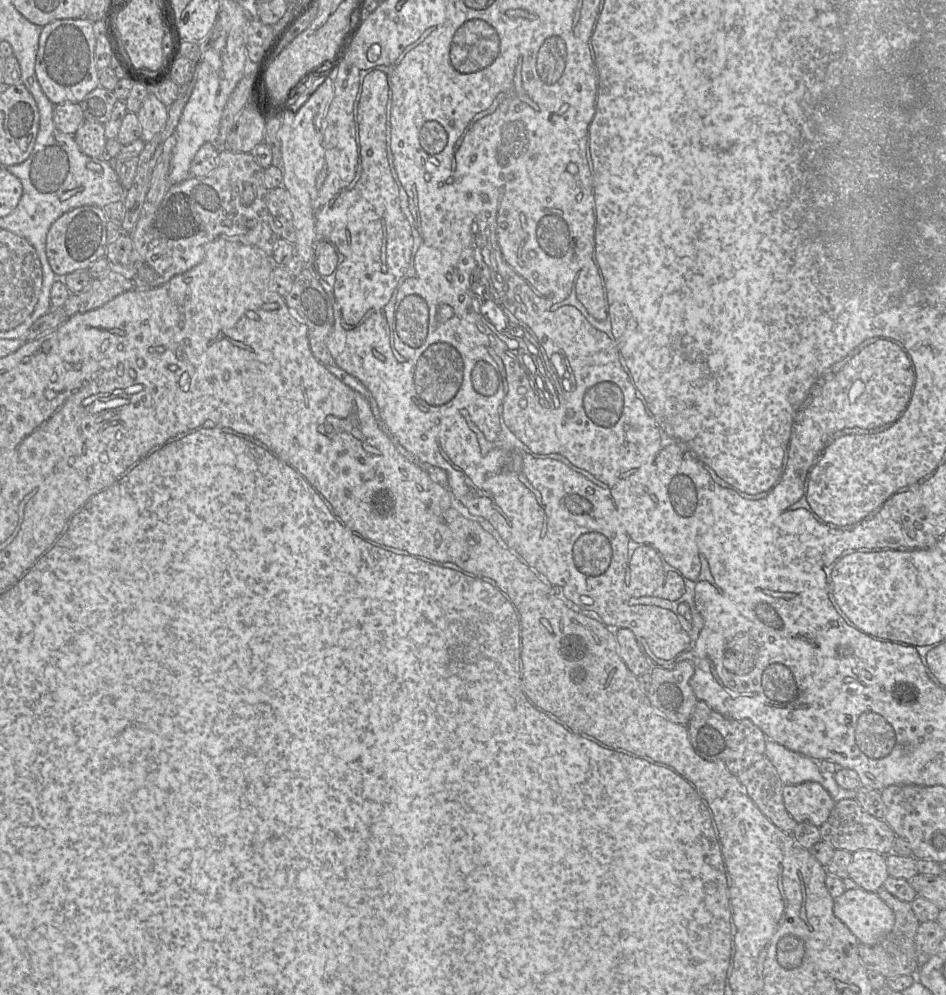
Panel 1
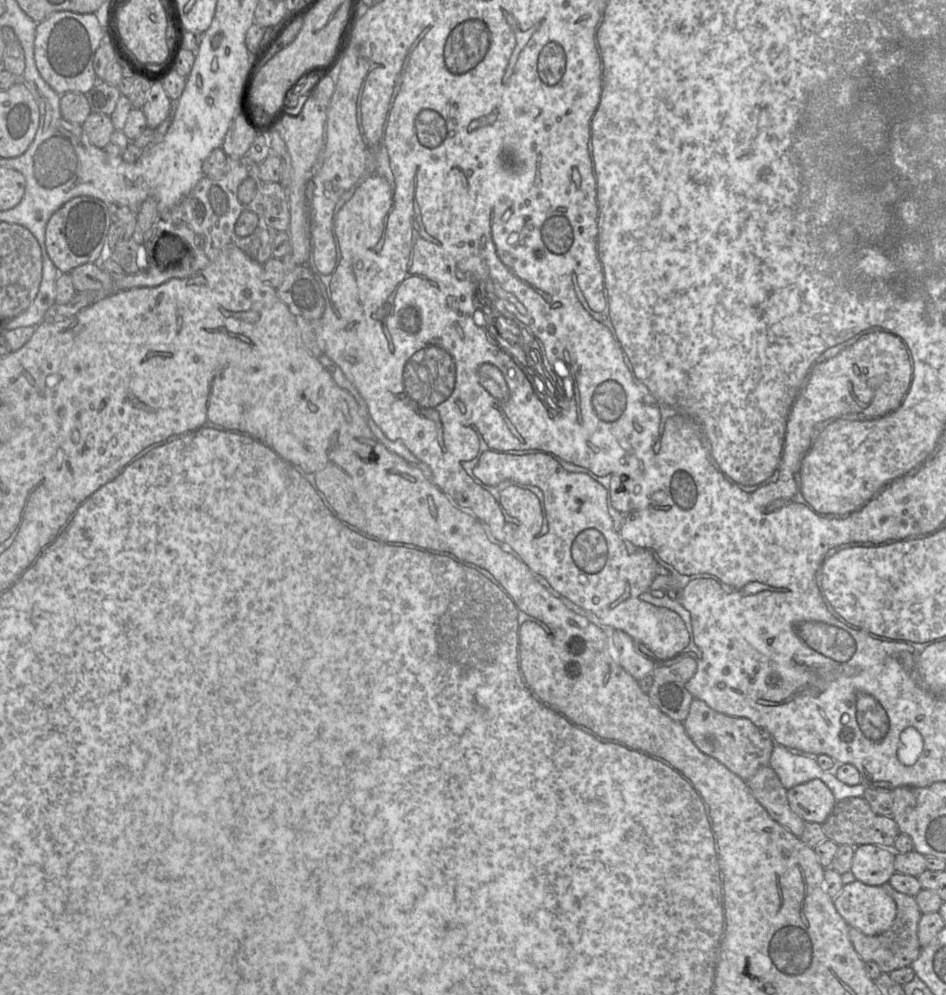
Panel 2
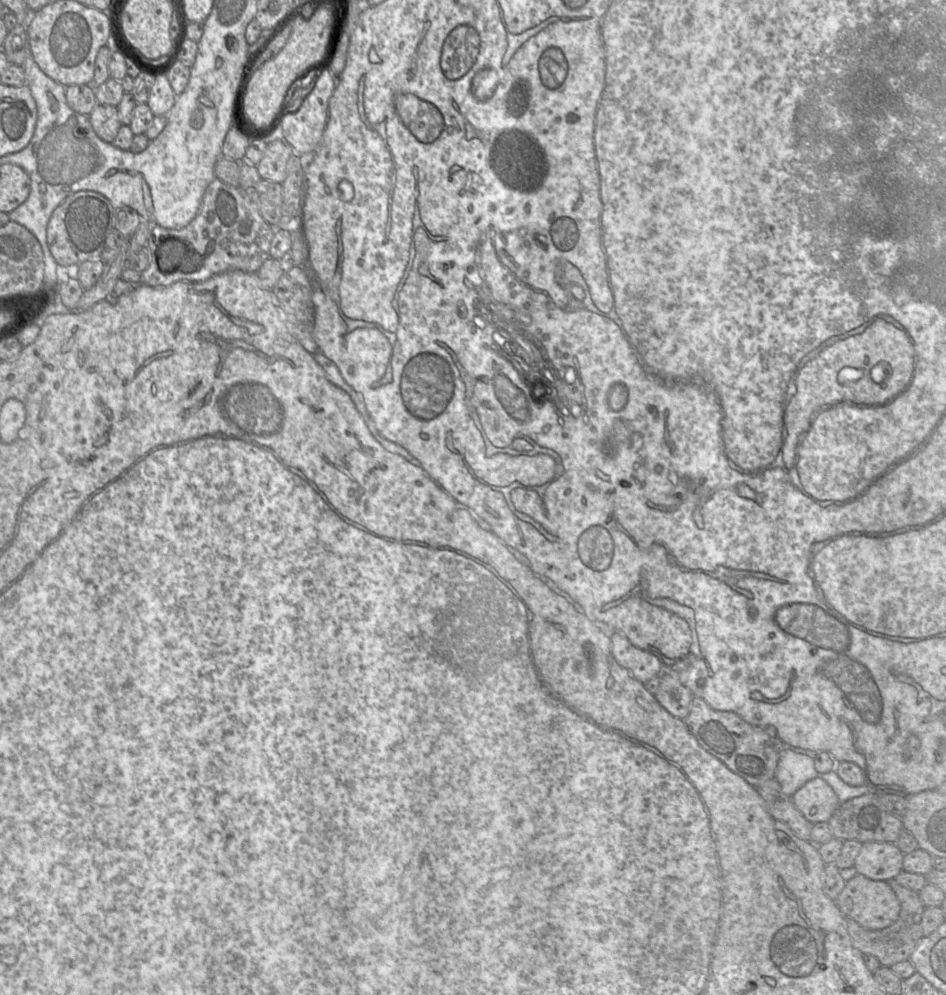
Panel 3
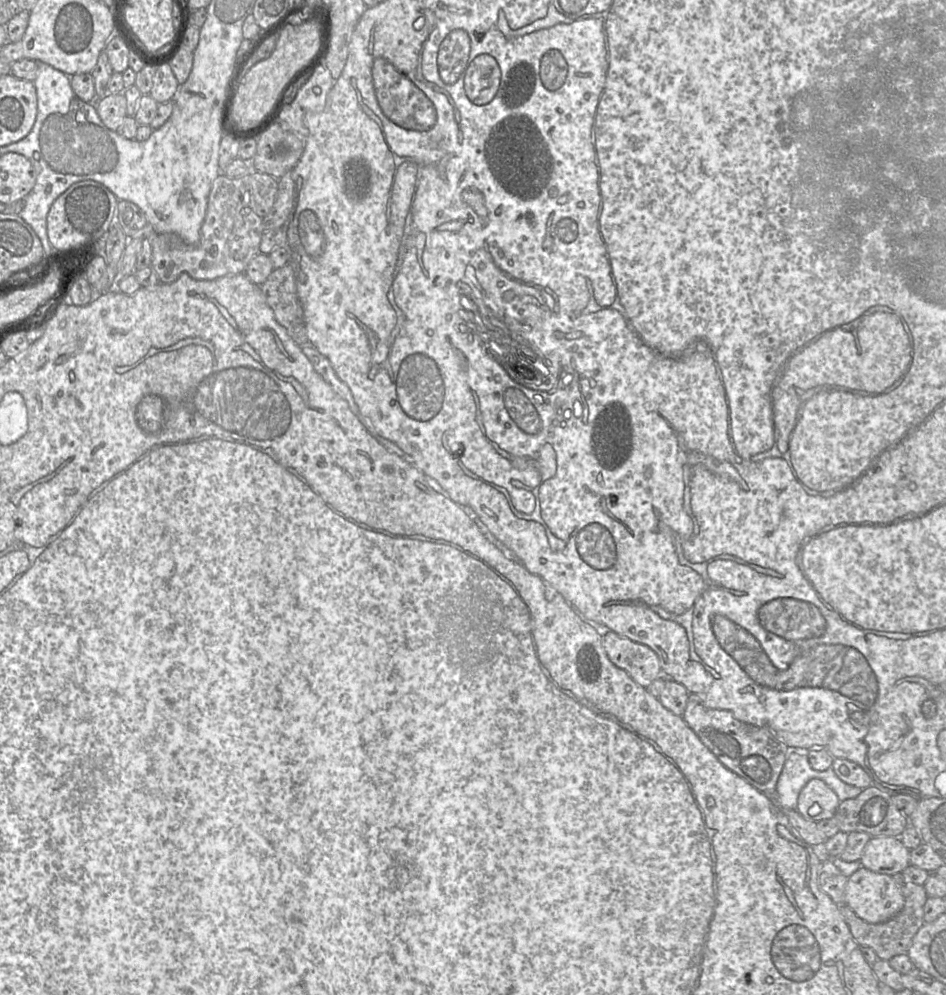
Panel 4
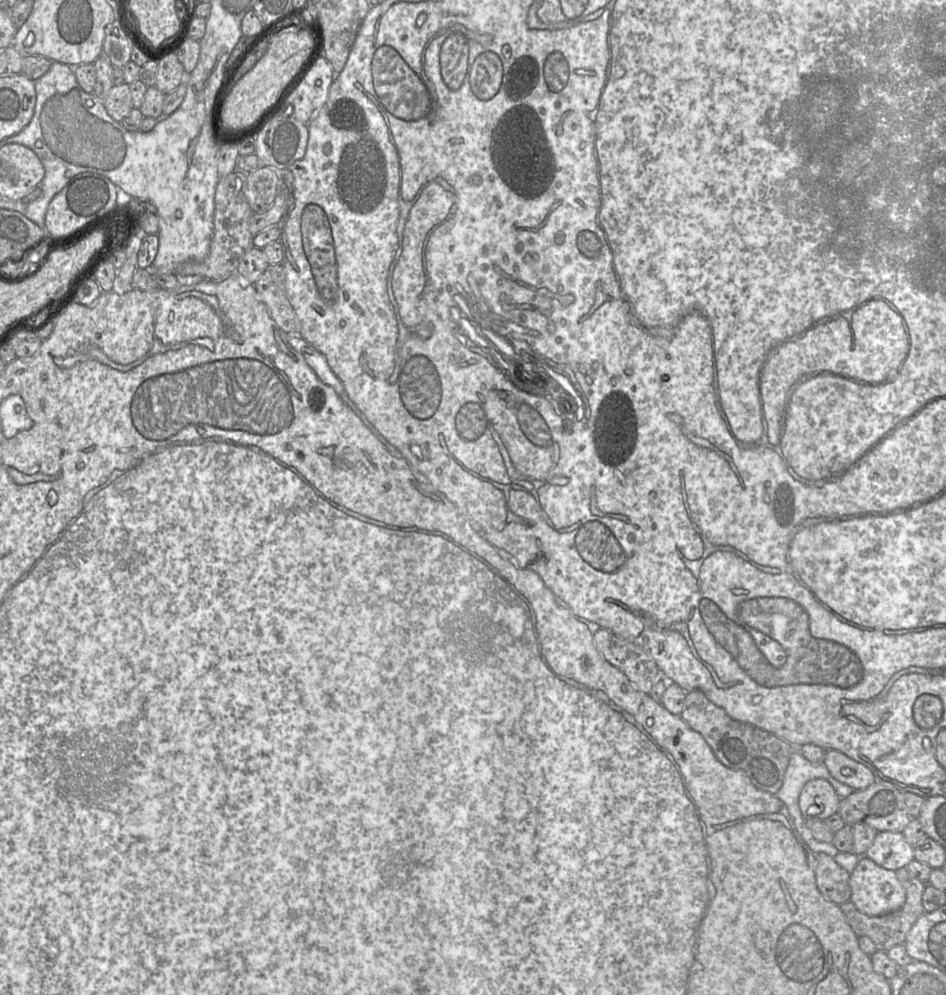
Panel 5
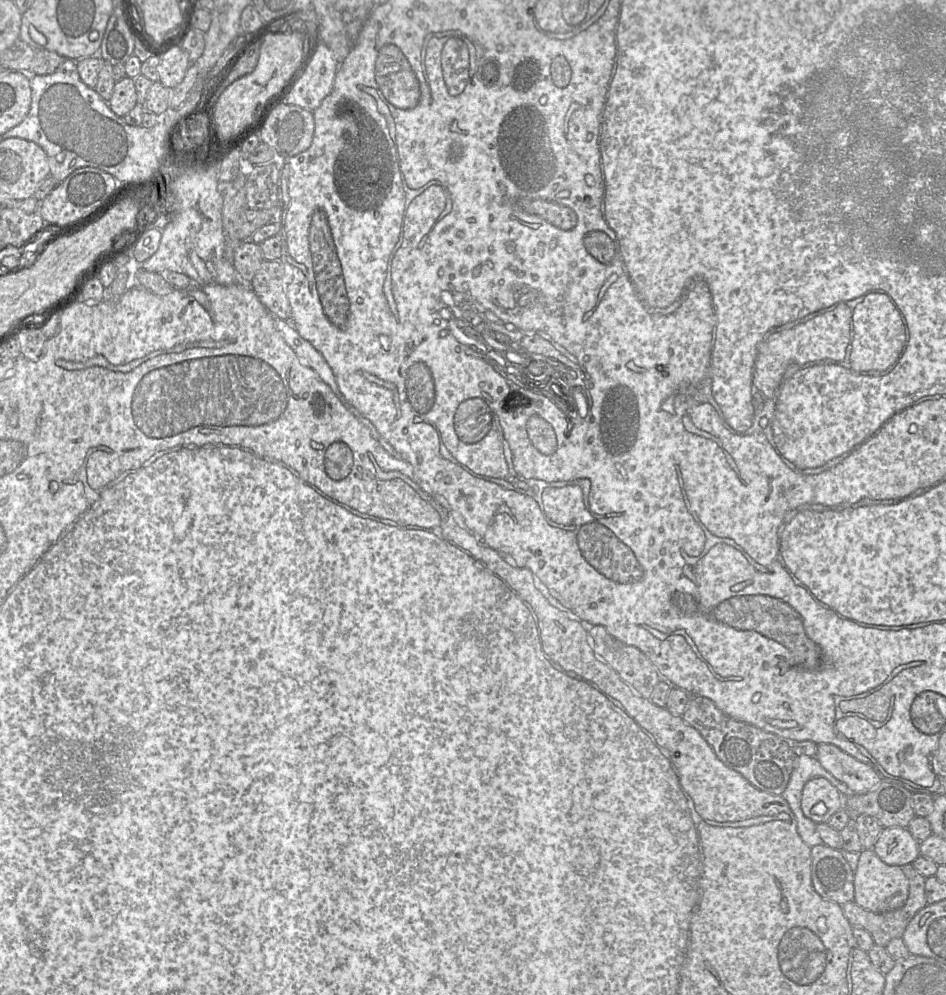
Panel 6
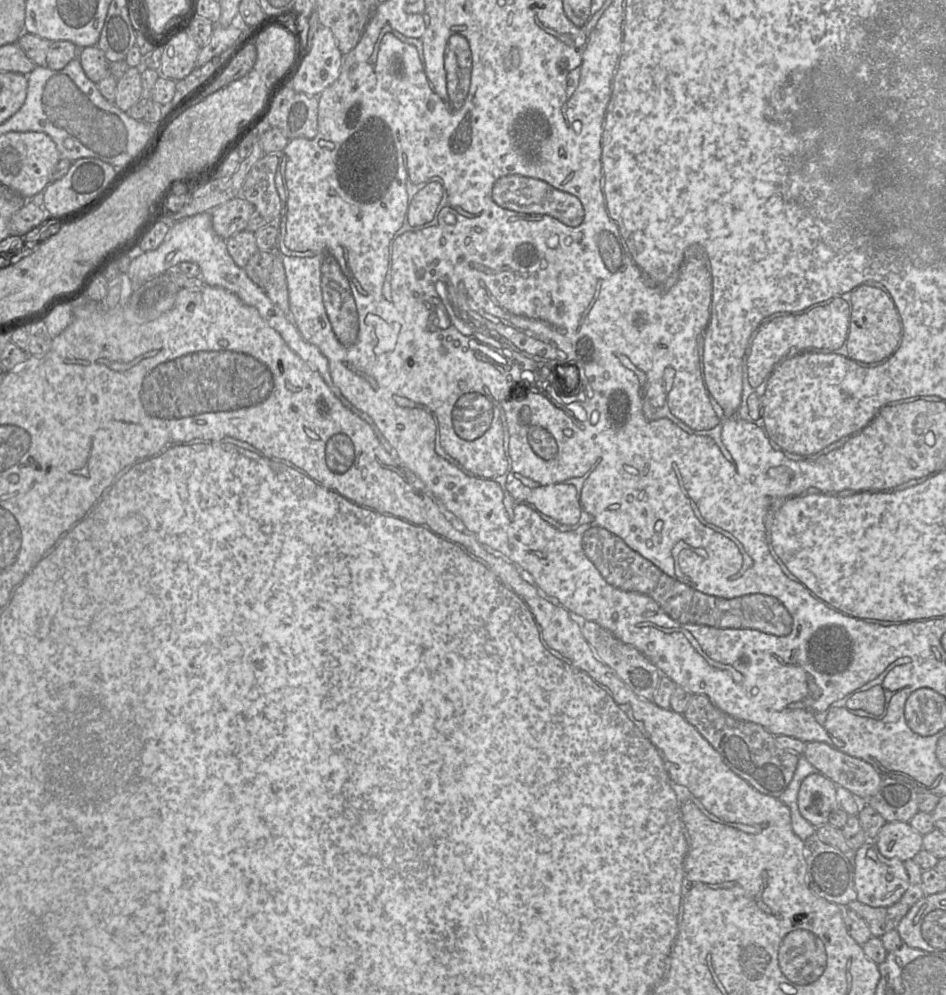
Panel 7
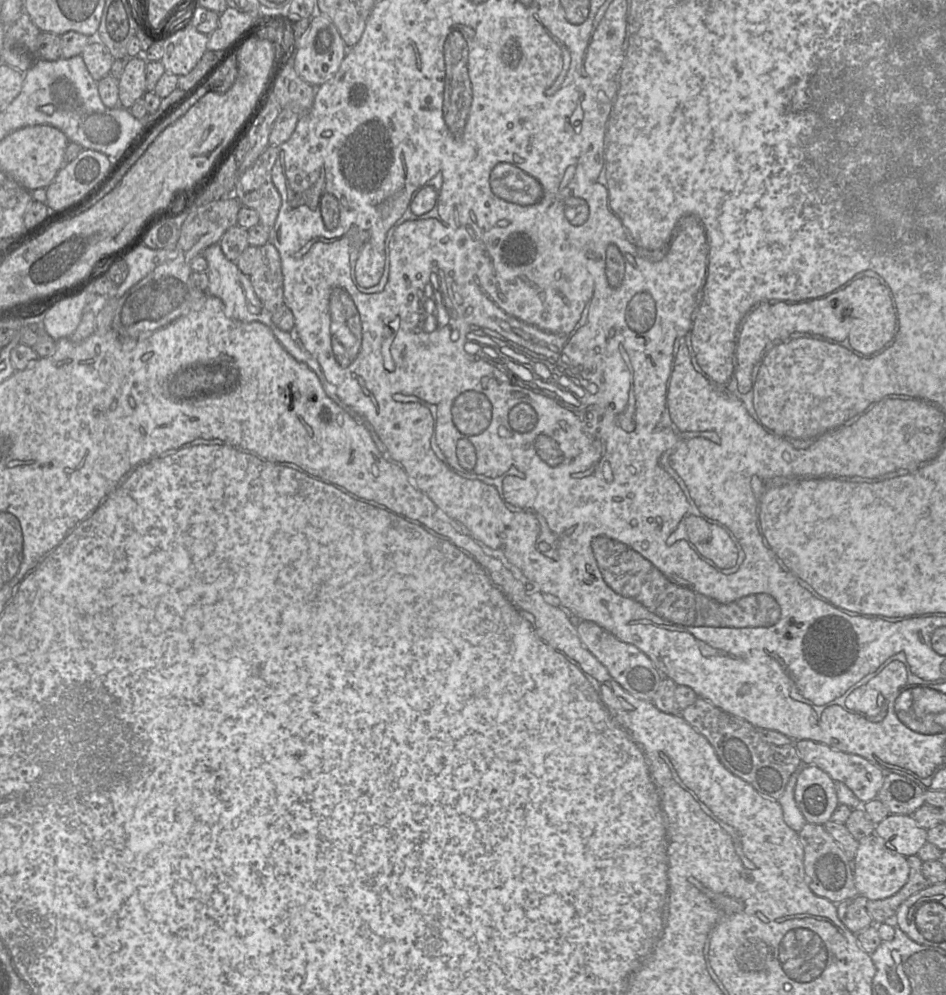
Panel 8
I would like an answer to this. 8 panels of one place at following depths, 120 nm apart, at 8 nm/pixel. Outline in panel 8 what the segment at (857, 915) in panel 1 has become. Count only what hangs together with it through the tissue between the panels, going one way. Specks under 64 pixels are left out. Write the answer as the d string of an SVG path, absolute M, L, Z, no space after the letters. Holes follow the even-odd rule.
M874 833L859 841L853 860L853 875L858 896L864 900L883 900L895 895L906 884L909 863L905 856L887 849L883 840Z

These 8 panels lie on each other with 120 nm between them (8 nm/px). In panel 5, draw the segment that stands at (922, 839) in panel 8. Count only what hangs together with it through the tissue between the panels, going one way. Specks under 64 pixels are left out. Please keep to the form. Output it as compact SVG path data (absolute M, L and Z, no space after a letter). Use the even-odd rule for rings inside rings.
M881 831L865 853L879 866L896 871L906 867L914 858L914 846L902 832Z

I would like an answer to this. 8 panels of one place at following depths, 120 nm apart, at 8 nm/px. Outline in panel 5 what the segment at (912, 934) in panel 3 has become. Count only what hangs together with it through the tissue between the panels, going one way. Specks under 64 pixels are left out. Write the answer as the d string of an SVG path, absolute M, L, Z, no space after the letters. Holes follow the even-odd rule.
M906 867L895 872L906 892L906 901L900 909L882 916L869 916L860 912L851 901L839 905L854 933L857 936L868 936L875 943L877 950L886 952L897 944L904 944L907 933L925 912L922 905L922 895L926 883L911 875Z

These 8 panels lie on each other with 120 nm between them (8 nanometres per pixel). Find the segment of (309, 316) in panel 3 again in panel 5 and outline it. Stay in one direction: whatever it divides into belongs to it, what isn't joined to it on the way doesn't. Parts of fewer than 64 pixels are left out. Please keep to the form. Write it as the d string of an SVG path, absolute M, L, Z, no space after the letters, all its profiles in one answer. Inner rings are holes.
M269 265L253 285L278 327L284 333L298 334L298 318L286 294L283 265Z

